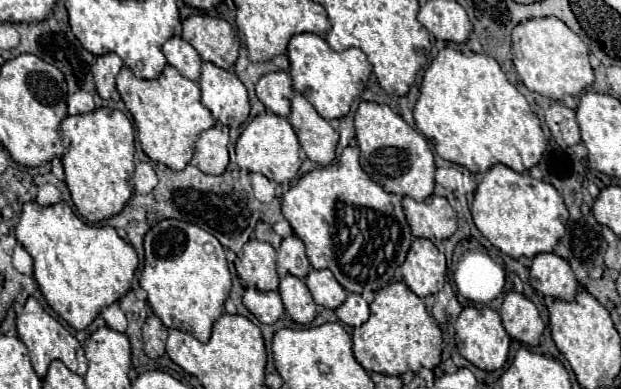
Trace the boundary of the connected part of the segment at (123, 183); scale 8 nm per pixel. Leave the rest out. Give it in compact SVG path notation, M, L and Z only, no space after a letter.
M95 109L85 115L67 115L61 121L65 153L61 157L65 183L77 211L91 223L117 215L133 195L135 129L117 109Z

